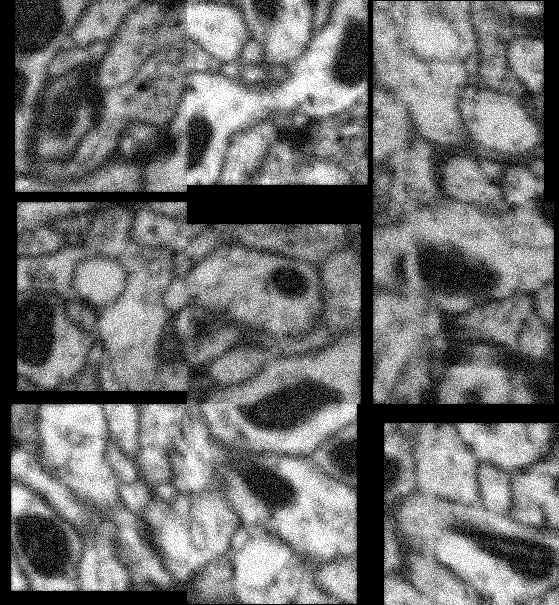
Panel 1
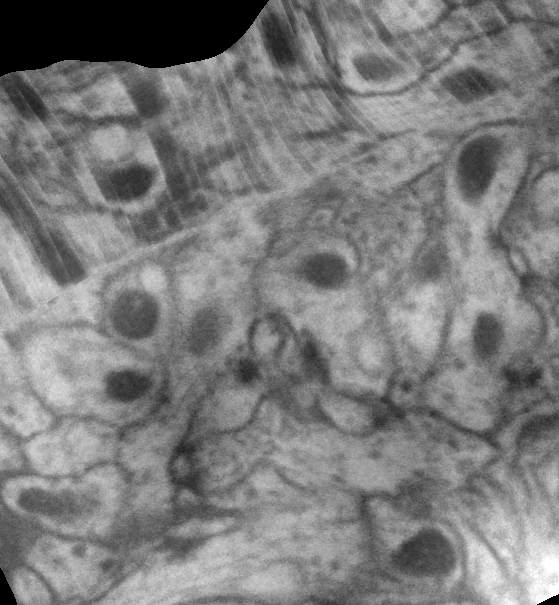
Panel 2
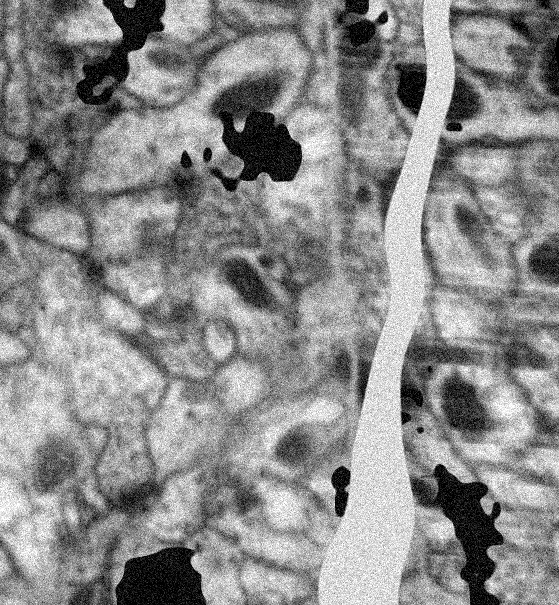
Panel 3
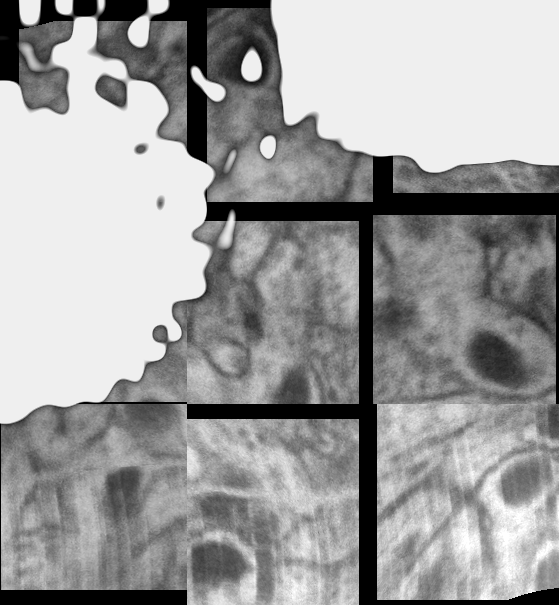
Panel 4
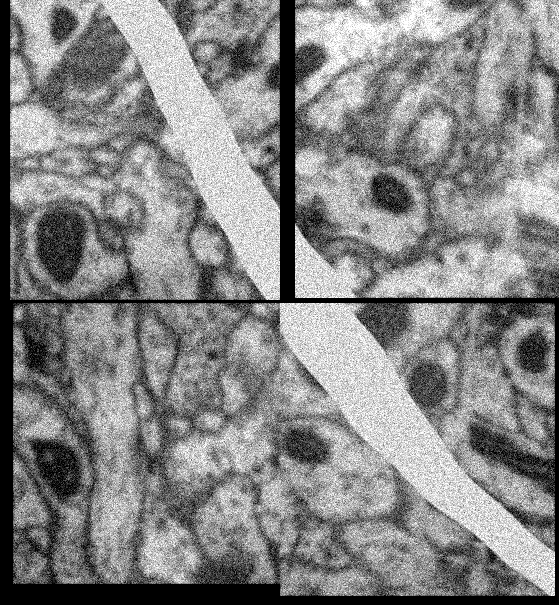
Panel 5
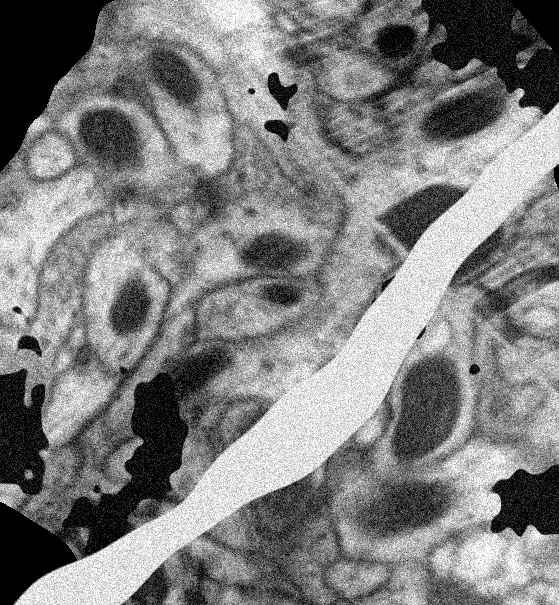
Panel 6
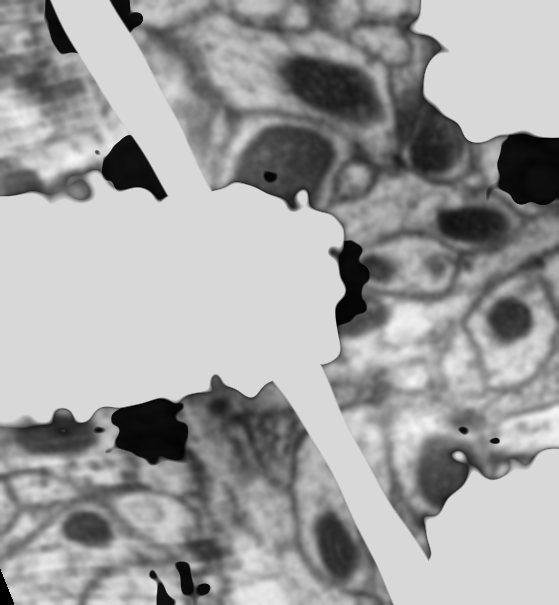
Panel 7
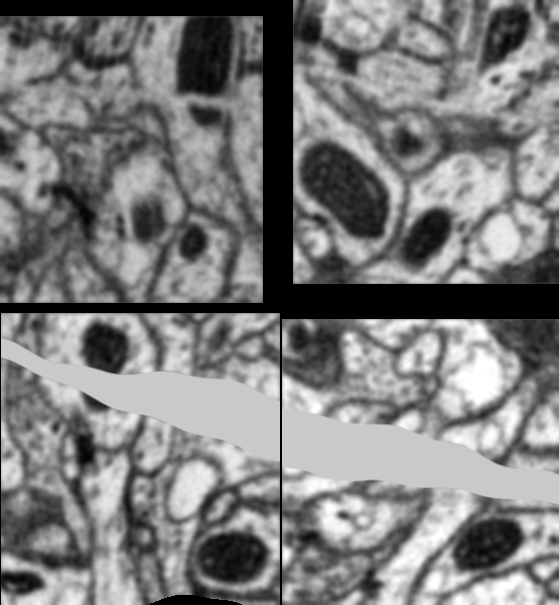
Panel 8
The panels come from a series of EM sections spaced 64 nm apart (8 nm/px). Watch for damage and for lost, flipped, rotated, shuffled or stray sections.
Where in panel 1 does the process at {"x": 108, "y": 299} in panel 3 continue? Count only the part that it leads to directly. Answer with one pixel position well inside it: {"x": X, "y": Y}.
{"x": 179, "y": 296}

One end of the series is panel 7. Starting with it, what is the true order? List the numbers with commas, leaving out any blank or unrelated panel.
7, 6, 8, 1, 5, 2, 4, 3

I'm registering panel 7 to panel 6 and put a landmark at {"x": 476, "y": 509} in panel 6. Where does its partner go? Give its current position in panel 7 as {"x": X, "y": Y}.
{"x": 249, "y": 40}

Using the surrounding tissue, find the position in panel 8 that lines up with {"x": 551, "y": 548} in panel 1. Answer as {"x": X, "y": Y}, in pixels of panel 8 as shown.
{"x": 497, "y": 4}

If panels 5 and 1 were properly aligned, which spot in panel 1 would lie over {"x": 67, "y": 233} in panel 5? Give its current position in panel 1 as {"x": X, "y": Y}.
{"x": 42, "y": 318}

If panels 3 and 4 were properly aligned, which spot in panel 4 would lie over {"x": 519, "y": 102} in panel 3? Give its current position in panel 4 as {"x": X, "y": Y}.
{"x": 527, "y": 538}

